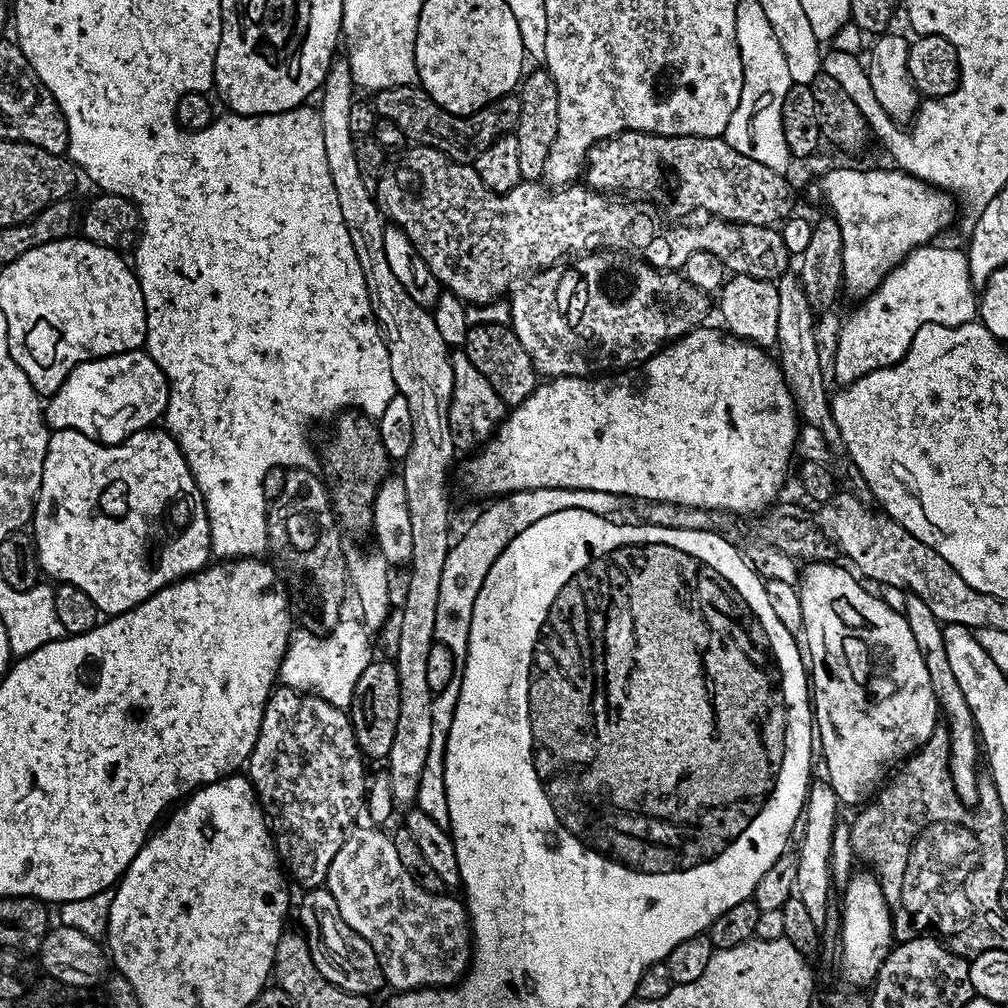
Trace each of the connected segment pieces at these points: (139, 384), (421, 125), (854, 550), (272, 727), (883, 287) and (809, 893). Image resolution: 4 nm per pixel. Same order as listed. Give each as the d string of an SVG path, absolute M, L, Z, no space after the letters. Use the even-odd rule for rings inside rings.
M147 351L117 352L115 356L102 356L94 360L83 360L62 382L62 386L51 393L49 402L44 408L44 418L52 430L72 428L75 432L86 432L89 436L110 444L119 444L127 436L153 427L155 420L163 417L168 408L168 379L166 374L150 358Z
M415 83L396 86L392 94L378 104L378 112L381 117L389 119L394 126L404 132L409 141L417 145L427 145L429 148L439 148L444 155L460 164L472 164L490 146L497 136L506 136L515 133L518 114L520 113L519 95L509 94L498 100L493 100L477 112L469 116L459 116L434 102L430 94ZM428 136L433 136L428 140Z
M840 490L819 509L823 531L832 537L844 556L852 559L851 567L865 581L877 580L880 584L906 589L906 592L926 602L939 623L966 625L973 630L996 628L999 600L974 591L937 551L914 538L887 513L868 506L851 491Z
M277 687L268 697L258 742L254 742L254 750L246 765L246 775L252 781L256 799L264 810L268 827L272 829L276 855L280 857L283 871L291 879L293 876L301 884L301 889L307 890L321 887L327 881L334 854L342 850L342 842L357 823L356 815L361 815L365 807L366 760L354 738L349 713L319 694L304 692Z
M920 245L905 256L845 320L834 354L837 385L848 387L874 370L896 365L907 354L914 334L926 324L956 326L975 321L978 296L970 280L967 253L938 245Z
M827 779L813 783L808 789L808 803L802 813L802 832L804 837L798 847L798 878L796 879L796 892L802 902L806 902L806 910L810 910L810 918L818 926L824 926L828 920L828 895L834 892L831 876L831 842L834 828L838 823L836 817L838 801L832 785Z

